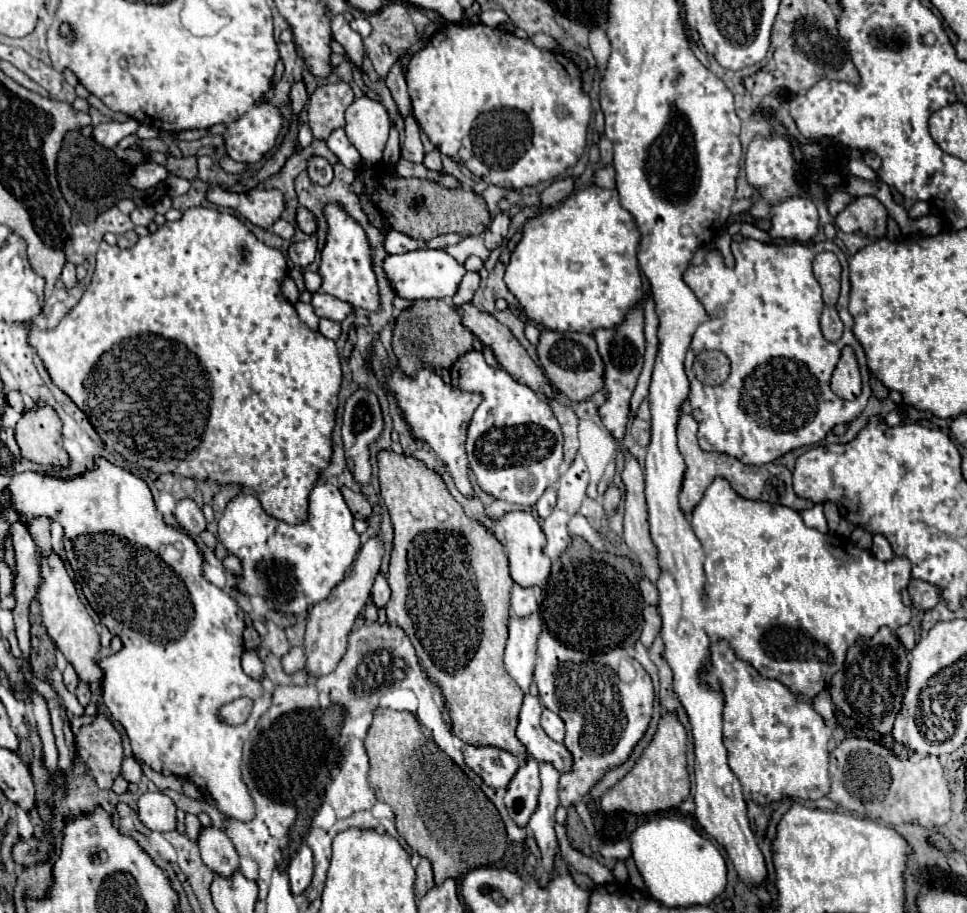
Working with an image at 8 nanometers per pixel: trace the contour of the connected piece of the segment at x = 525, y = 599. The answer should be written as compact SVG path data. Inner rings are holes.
M514 584L514 588L512 588L512 612L518 618L528 618L536 610L538 610L538 602L536 602L534 590Z

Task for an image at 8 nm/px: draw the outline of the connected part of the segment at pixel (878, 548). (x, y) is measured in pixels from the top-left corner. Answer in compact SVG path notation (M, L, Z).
M872 534L872 536L873 545L871 551L874 556L882 561L891 560L894 553L886 538L881 534Z

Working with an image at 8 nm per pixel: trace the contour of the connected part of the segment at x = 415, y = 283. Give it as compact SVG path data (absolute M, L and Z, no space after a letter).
M412 250L404 254L390 254L384 258L384 274L394 288L396 296L404 300L420 300L420 298L444 298L454 296L462 276L466 274L464 266L460 266L446 250Z

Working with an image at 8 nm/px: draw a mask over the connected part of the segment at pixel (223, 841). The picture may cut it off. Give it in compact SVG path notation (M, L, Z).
M212 824L202 828L198 836L198 848L200 848L204 864L212 872L220 876L230 876L238 870L238 854L234 850L232 840L226 836L224 830Z

